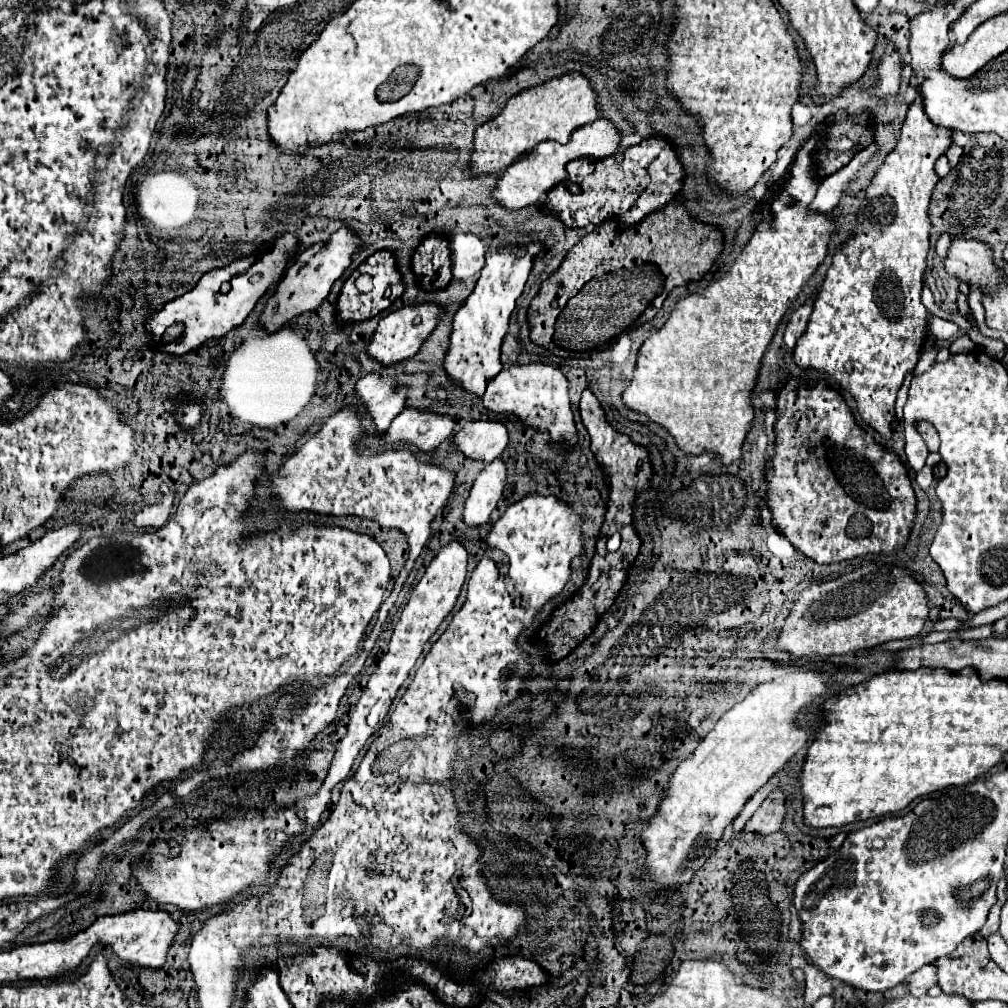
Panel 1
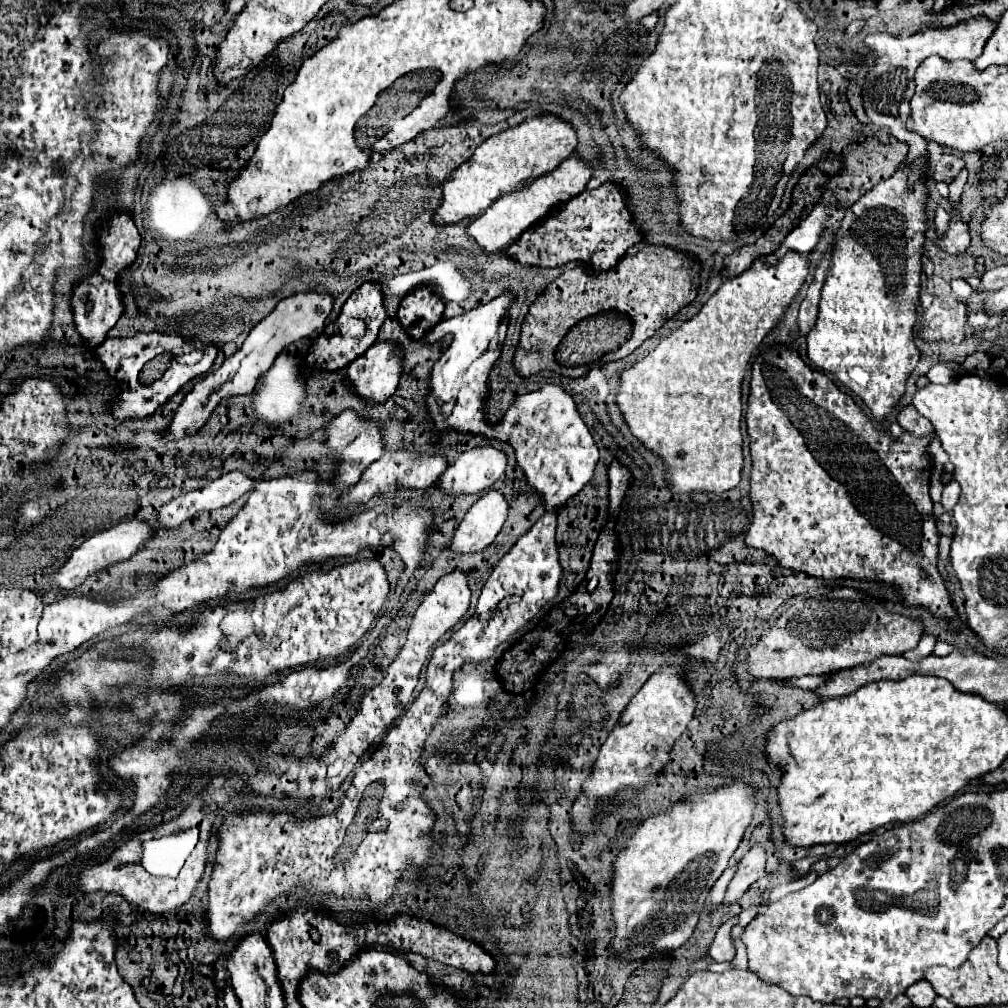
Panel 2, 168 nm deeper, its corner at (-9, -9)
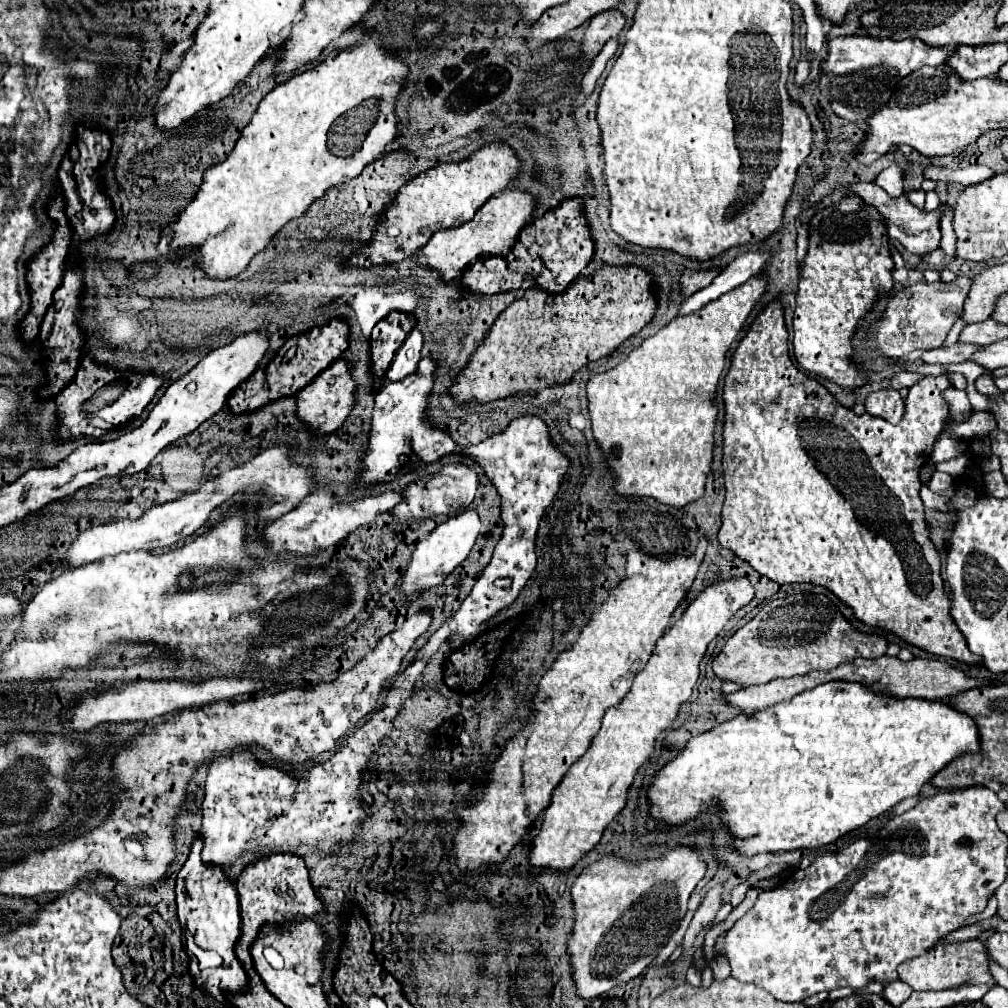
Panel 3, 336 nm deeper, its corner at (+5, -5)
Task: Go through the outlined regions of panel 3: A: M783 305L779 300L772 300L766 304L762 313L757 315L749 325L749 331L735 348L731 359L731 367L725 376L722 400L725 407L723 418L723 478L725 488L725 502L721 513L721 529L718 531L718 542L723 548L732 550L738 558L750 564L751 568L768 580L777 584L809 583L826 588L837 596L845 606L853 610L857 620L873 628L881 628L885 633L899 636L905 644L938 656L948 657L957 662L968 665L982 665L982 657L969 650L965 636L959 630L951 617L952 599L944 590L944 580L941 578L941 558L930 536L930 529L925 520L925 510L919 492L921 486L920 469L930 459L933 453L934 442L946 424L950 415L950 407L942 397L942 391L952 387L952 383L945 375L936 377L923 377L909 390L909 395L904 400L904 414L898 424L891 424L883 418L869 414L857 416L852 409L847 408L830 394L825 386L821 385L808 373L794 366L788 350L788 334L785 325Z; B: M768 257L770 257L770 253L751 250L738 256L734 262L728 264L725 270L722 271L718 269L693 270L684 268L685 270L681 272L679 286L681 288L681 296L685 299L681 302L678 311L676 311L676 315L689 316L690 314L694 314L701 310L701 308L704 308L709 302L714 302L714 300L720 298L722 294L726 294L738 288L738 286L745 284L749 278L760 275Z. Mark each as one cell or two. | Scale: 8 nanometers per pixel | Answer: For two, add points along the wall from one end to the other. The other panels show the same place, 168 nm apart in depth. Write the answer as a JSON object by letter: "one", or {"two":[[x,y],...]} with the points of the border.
{"A":"one","B":{"two":[[720,271],[705,287],[694,291],[685,298]]}}

